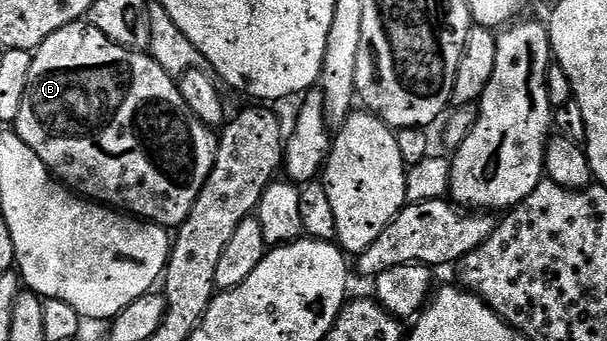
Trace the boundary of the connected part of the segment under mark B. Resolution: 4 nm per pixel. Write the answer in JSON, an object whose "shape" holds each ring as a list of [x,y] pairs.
{"shape":[[[79,21],[64,25],[64,29],[56,29],[52,37],[48,37],[33,52],[30,68],[26,71],[26,88],[22,91],[22,100],[18,103],[18,136],[44,161],[50,174],[61,181],[71,191],[79,194],[84,199],[113,207],[123,213],[129,213],[147,223],[157,223],[160,227],[177,229],[185,221],[192,205],[196,205],[196,197],[200,197],[200,189],[204,189],[204,181],[212,173],[214,158],[218,152],[218,141],[215,132],[205,127],[198,118],[184,105],[184,97],[180,97],[180,89],[175,76],[164,73],[160,65],[148,53],[129,51],[126,47],[116,45],[100,29],[93,27],[89,21]]]}

